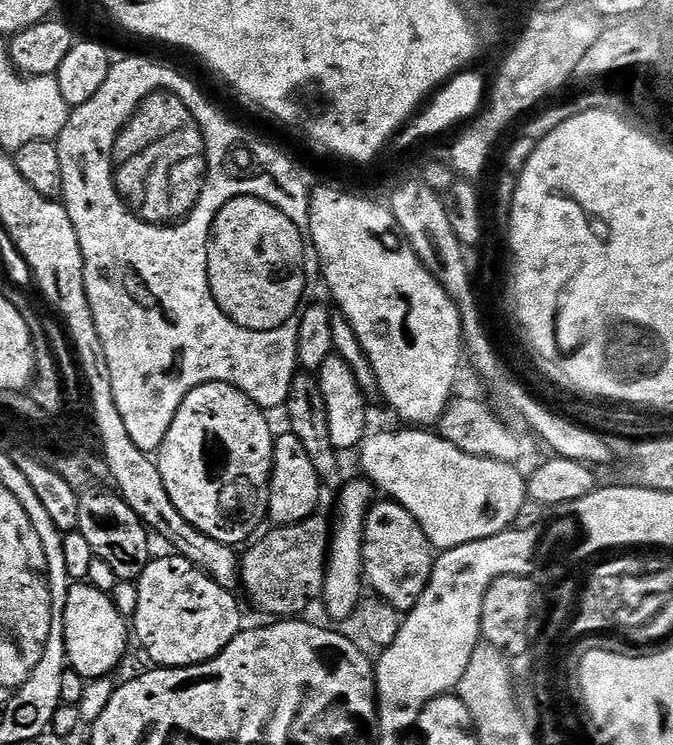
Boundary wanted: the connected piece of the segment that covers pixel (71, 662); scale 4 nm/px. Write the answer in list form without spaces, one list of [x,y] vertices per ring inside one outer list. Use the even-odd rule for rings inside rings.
[[[73,583],[66,594],[64,607],[64,641],[68,655],[68,667],[85,682],[111,677],[115,668],[128,652],[130,624],[114,606],[111,595],[98,590],[93,584]]]

